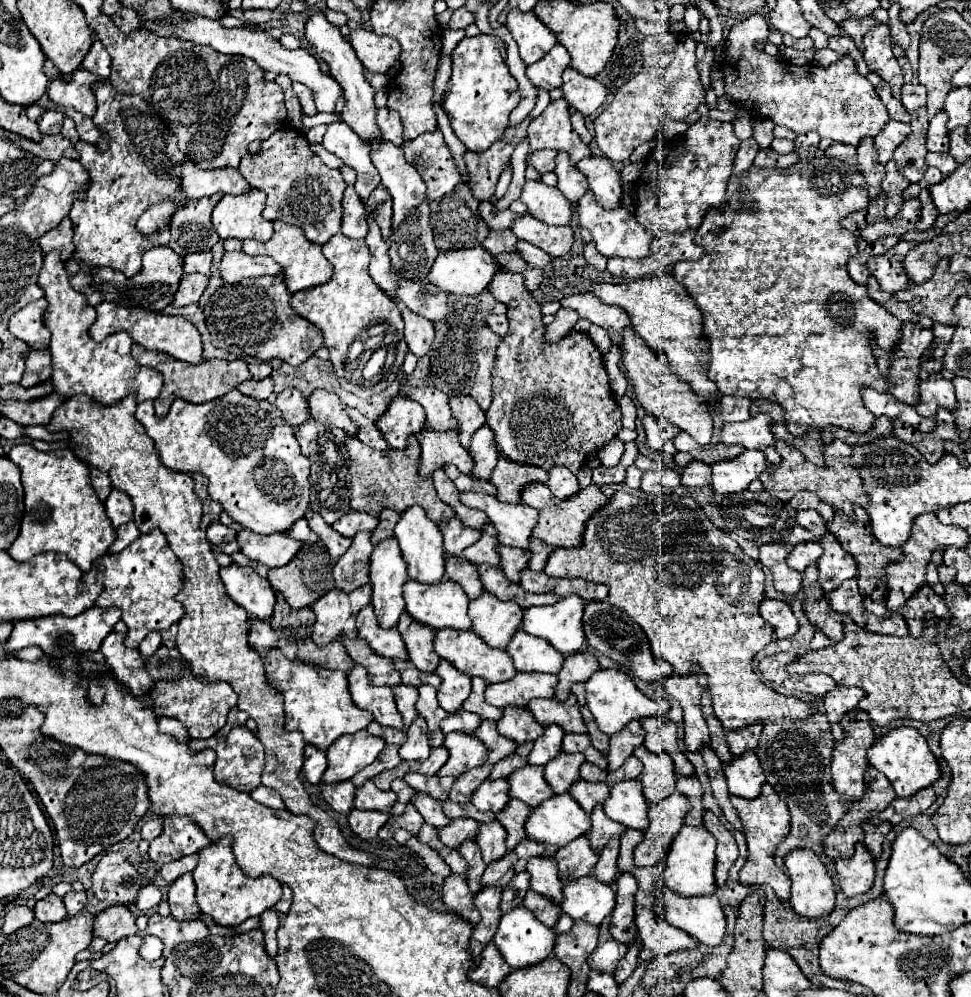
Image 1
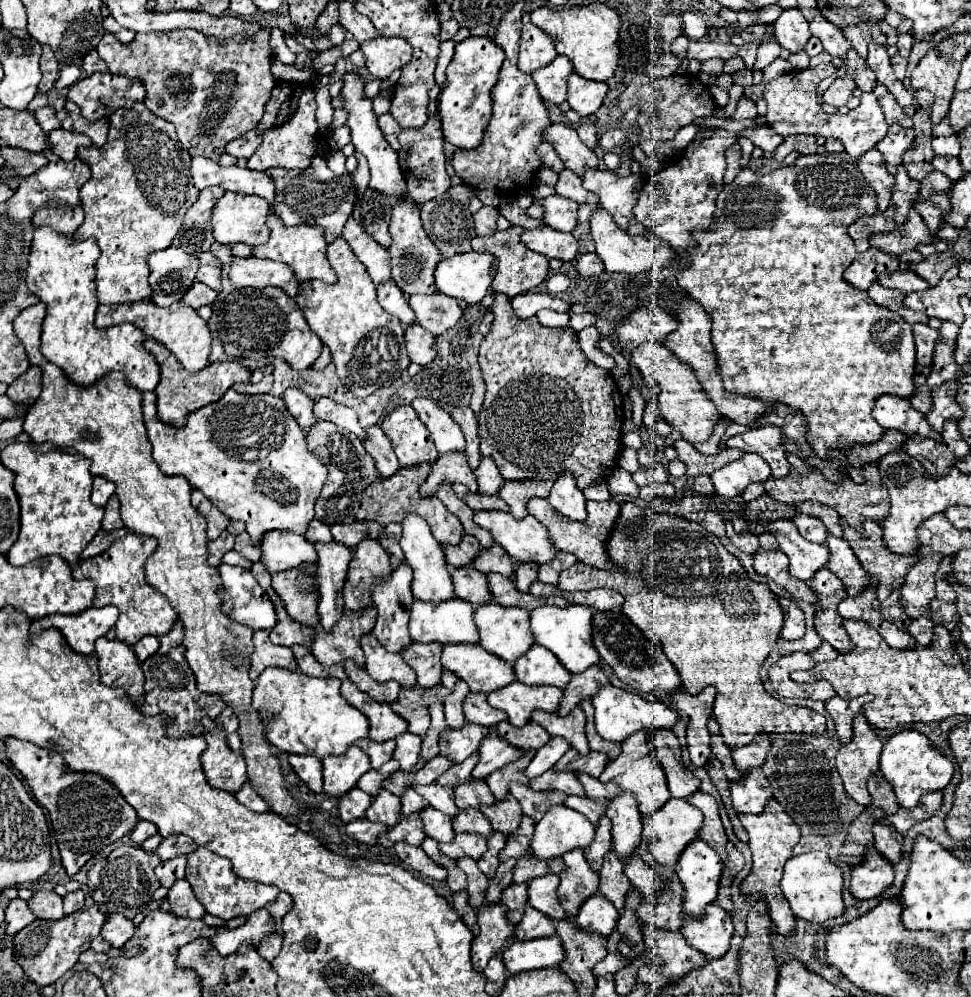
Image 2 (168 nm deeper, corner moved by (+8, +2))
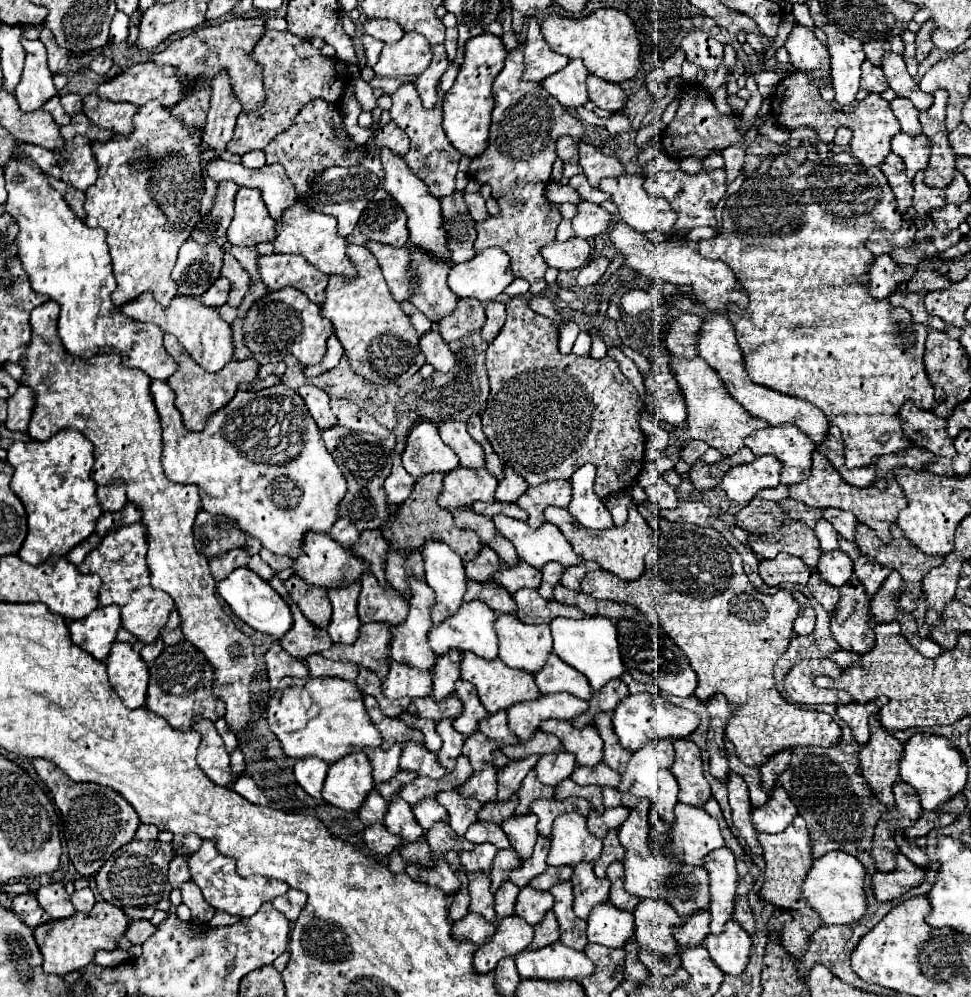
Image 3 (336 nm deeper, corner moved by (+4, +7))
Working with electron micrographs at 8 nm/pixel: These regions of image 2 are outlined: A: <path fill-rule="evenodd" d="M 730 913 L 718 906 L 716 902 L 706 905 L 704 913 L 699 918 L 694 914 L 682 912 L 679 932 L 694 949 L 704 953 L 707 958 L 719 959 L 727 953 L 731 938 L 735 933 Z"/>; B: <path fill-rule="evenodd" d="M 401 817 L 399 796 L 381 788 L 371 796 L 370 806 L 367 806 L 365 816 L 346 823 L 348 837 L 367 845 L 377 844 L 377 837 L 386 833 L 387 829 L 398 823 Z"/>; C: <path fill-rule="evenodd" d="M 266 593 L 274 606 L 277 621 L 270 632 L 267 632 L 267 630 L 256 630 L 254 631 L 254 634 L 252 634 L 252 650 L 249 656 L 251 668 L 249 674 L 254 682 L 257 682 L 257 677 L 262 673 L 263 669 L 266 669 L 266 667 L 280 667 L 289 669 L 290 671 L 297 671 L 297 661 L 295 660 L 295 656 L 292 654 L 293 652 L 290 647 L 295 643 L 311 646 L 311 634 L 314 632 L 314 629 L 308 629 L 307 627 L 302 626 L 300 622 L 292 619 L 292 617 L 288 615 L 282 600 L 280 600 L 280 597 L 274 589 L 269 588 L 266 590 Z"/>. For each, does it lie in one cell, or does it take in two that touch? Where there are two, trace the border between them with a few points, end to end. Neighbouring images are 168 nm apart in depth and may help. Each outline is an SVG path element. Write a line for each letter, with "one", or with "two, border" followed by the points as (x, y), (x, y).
A: one
B: two, border (364, 816), (370, 820), (381, 822), (388, 827)
C: two, border (269, 632), (268, 638), (272, 642), (289, 648)

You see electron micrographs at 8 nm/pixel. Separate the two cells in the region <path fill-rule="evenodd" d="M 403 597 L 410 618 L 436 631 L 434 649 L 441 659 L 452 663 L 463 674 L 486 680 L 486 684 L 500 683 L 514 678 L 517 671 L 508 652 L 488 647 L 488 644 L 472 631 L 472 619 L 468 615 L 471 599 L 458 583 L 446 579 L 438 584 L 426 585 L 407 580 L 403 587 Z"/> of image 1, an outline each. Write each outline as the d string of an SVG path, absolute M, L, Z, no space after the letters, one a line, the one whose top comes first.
M407 580L403 587L403 597L406 612L418 624L430 627L430 630L454 629L455 631L471 631L472 619L468 615L470 600L466 592L450 580L441 581L434 585L426 585L413 580Z
M454 629L438 630L434 640L434 649L441 659L452 663L458 671L471 677L480 677L486 680L486 684L509 681L517 672L514 662L506 650L488 647L488 644L472 630L468 632Z

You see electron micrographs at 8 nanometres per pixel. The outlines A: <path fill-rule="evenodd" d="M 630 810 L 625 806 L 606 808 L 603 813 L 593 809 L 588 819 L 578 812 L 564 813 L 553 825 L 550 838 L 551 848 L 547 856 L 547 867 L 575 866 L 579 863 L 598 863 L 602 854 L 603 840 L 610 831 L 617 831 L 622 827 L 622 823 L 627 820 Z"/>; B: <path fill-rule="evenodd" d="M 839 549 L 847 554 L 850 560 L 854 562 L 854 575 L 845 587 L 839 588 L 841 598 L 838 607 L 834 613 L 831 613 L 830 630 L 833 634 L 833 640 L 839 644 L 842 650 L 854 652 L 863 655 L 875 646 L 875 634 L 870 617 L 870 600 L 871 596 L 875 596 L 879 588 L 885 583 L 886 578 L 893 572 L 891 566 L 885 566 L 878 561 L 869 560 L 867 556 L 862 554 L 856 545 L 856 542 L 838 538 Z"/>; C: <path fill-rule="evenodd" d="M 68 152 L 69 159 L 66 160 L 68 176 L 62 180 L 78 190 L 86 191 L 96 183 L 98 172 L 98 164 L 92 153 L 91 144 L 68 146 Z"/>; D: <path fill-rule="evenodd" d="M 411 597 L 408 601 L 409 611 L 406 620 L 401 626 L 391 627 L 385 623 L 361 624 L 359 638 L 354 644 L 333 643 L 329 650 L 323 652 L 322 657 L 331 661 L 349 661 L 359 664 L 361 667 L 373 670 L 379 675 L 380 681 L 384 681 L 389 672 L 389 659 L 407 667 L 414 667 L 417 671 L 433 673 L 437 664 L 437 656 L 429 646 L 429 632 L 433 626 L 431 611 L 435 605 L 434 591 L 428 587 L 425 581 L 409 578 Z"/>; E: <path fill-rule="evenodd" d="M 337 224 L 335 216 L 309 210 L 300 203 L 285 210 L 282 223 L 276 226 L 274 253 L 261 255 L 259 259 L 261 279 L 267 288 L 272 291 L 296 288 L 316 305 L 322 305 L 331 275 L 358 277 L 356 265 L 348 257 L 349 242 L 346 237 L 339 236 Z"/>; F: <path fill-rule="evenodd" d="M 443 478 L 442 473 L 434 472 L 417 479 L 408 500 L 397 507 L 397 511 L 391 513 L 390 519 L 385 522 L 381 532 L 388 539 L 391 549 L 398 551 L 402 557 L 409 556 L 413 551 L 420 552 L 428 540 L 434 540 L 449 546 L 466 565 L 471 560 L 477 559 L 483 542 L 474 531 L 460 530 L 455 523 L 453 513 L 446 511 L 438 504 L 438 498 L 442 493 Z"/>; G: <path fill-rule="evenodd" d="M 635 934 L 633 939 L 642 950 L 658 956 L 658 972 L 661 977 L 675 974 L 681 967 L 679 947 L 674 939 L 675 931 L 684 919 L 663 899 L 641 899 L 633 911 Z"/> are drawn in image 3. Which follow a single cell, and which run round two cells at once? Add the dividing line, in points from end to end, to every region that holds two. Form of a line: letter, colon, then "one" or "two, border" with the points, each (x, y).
A: two, border (587, 819), (587, 829), (602, 841)
B: two, border (853, 577), (861, 583), (870, 597)
C: one
D: two, border (391, 627), (391, 639), (389, 642), (389, 656), (391, 658)
E: two, border (274, 253), (299, 254), (330, 275)
F: one
G: one

